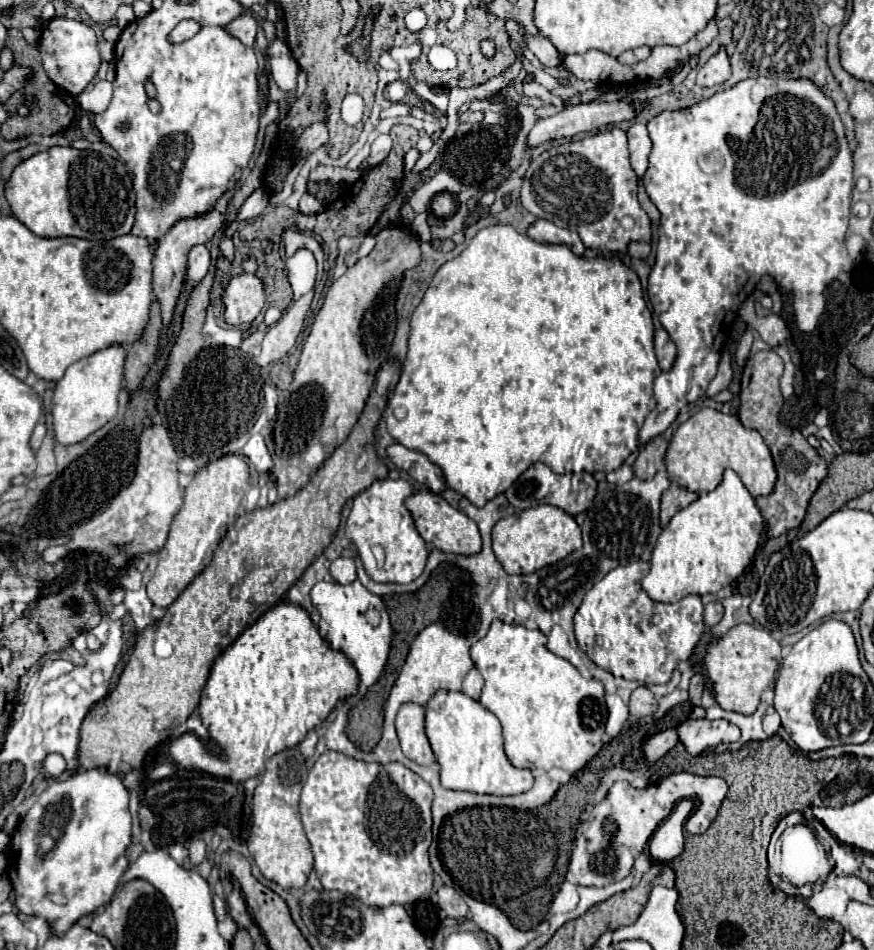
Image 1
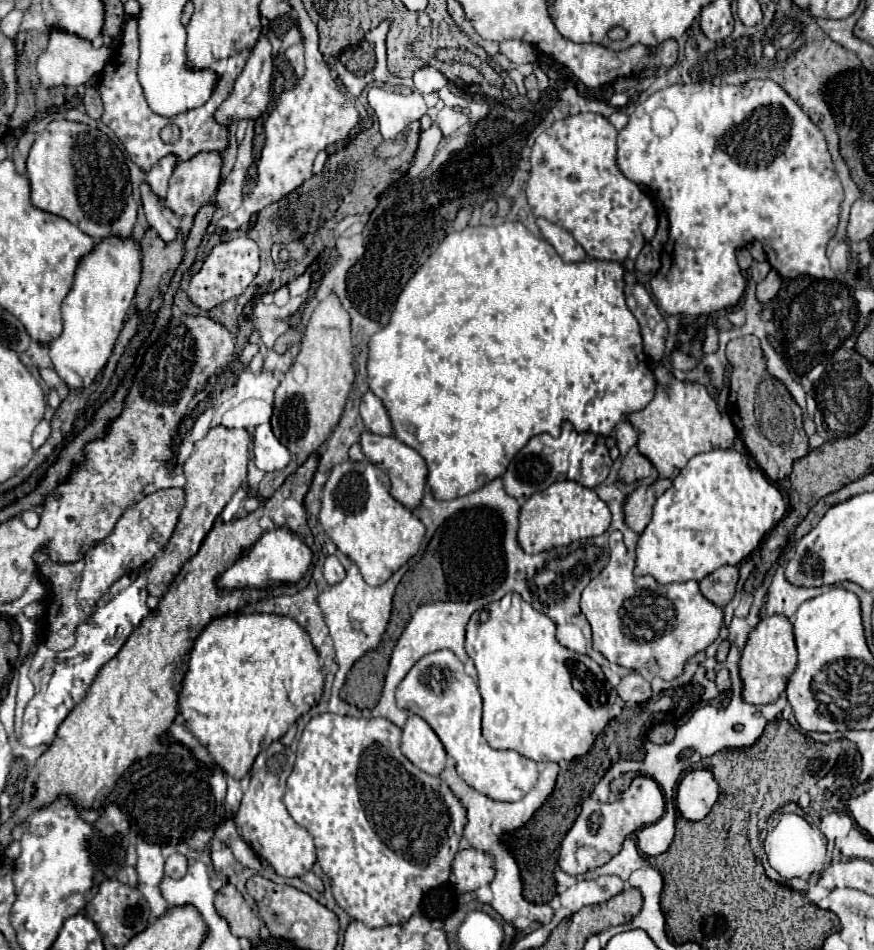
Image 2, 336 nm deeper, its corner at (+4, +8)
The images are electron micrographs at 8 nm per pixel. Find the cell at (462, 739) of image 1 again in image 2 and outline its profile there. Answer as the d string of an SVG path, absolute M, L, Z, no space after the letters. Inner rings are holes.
M434 651L424 655L408 671L396 689L398 707L420 715L440 737L446 753L456 759L458 775L482 795L494 801L518 801L536 783L538 769L532 759L520 753L492 749L482 737L482 695L470 675L464 673L462 661L450 651Z

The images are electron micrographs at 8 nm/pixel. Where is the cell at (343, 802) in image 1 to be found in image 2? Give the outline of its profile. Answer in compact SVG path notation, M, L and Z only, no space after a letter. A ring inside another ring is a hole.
M328 711L320 713L304 727L296 763L286 783L284 805L292 819L312 835L318 849L318 863L324 875L332 879L336 903L366 927L406 923L420 907L424 893L450 879L462 827L466 825L466 809L450 787L402 755L400 733L394 723L382 717L364 719Z

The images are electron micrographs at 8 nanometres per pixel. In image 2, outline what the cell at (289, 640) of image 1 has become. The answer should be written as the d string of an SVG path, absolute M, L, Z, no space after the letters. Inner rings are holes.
M268 613L227 615L212 620L194 641L188 671L182 679L178 711L186 719L186 727L208 749L222 771L234 779L242 779L260 753L260 745L266 749L272 741L278 741L320 699L322 687L324 675L318 653L308 633L294 619Z

